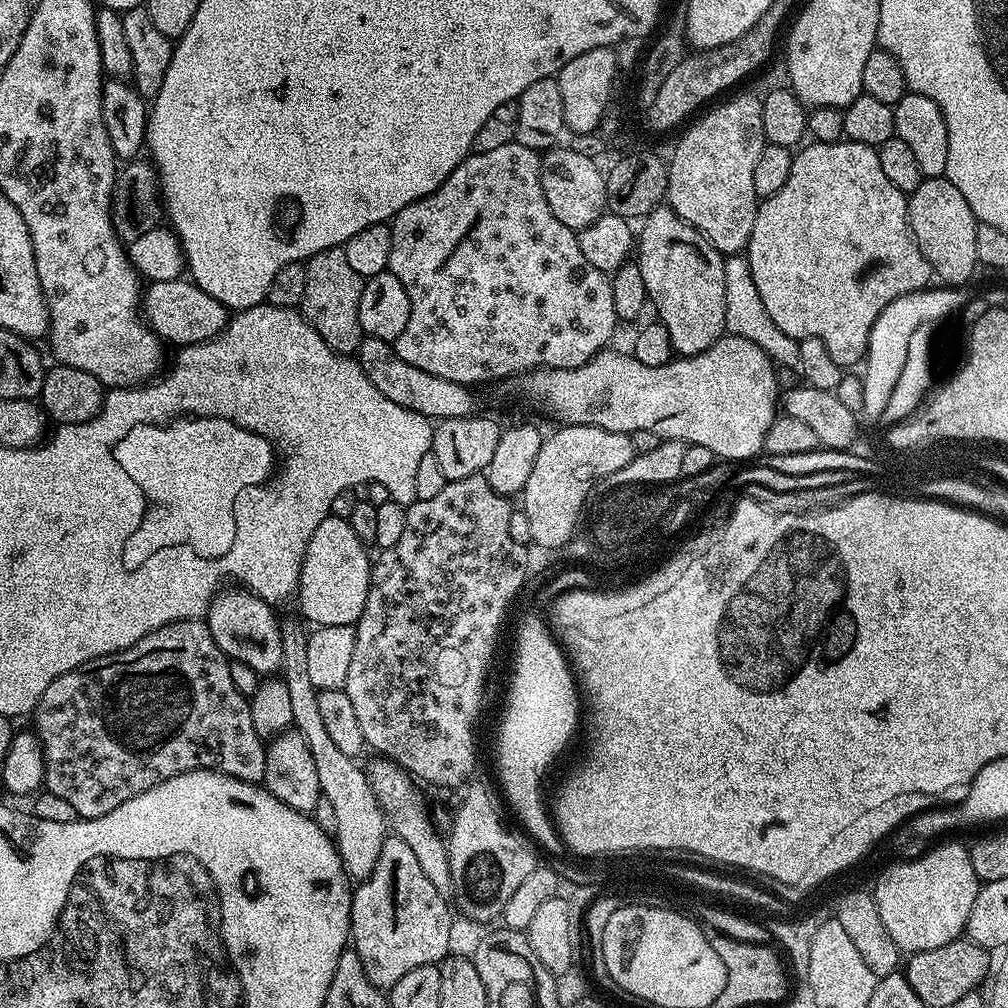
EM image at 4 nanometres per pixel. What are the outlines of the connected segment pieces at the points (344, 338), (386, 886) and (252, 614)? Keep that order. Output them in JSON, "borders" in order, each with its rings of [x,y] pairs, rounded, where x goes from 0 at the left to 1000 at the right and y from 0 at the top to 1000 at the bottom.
{"borders":[[[[328,246],[322,250],[312,252],[302,262],[304,268],[304,288],[300,288],[300,296],[296,309],[306,322],[317,332],[319,339],[338,351],[352,351],[359,336],[355,319],[355,300],[361,287],[361,278],[343,261],[337,246]]],[[[386,828],[368,865],[352,878],[349,887],[347,933],[371,978],[387,982],[407,962],[424,956],[436,957],[445,947],[448,909],[444,901],[445,894],[431,883],[411,844],[398,830]]],[[[234,585],[238,587],[219,586],[206,603],[204,618],[212,637],[217,641],[227,656],[243,658],[249,665],[257,669],[274,669],[281,661],[281,633],[280,620],[274,616],[271,600],[258,595],[250,587],[245,585]]]]}

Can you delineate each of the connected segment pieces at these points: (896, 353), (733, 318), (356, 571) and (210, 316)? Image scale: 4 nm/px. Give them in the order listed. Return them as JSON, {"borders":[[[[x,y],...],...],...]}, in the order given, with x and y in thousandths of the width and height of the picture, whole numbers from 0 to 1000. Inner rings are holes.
{"borders":[[[[929,284],[929,292],[922,292],[920,288],[904,290],[898,294],[892,294],[891,310],[887,310],[887,300],[879,304],[883,308],[881,315],[881,327],[867,327],[867,345],[861,345],[859,356],[856,358],[855,376],[855,403],[853,409],[861,417],[872,418],[877,412],[879,399],[883,396],[883,387],[887,387],[887,379],[891,379],[891,371],[895,371],[895,363],[899,359],[899,347],[903,343],[903,335],[907,335],[907,327],[916,321],[925,323],[933,319],[933,312],[943,314],[946,312],[946,304],[955,307],[958,298],[951,285]]],[[[726,252],[718,260],[718,283],[720,284],[720,313],[718,324],[727,333],[735,333],[752,343],[775,366],[789,366],[792,359],[792,338],[784,331],[768,323],[768,315],[760,312],[760,304],[752,296],[752,286],[744,272],[741,257],[734,252]]],[[[326,511],[315,518],[315,526],[304,542],[304,550],[298,566],[296,596],[302,611],[311,615],[311,620],[352,620],[363,601],[365,582],[369,579],[370,557],[365,556],[362,537],[355,534],[344,515]]],[[[189,277],[150,279],[141,290],[141,316],[160,338],[168,342],[199,341],[217,331],[228,316],[227,307],[208,296]],[[168,337],[168,338],[167,338]]]]}

